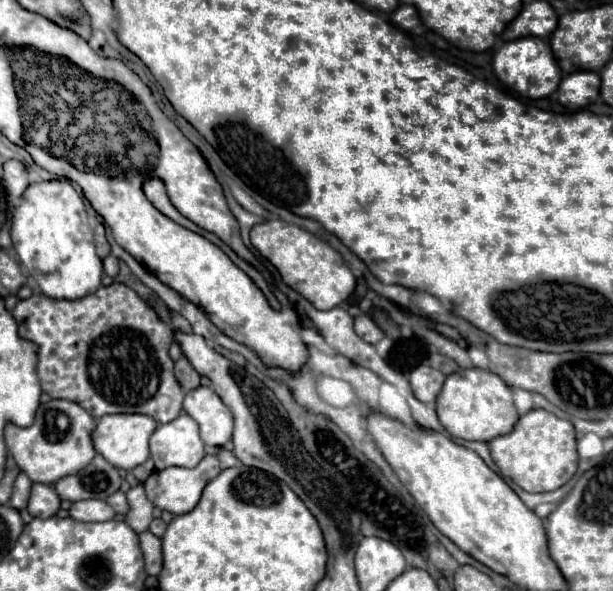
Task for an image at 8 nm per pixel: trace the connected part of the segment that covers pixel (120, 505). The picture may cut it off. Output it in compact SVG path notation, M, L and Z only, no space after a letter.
M117 491L115 495L109 495L105 501L107 501L111 507L115 507L115 513L125 515L125 513L129 511L129 505L127 505L127 499L125 499L125 493L121 493L121 491Z

